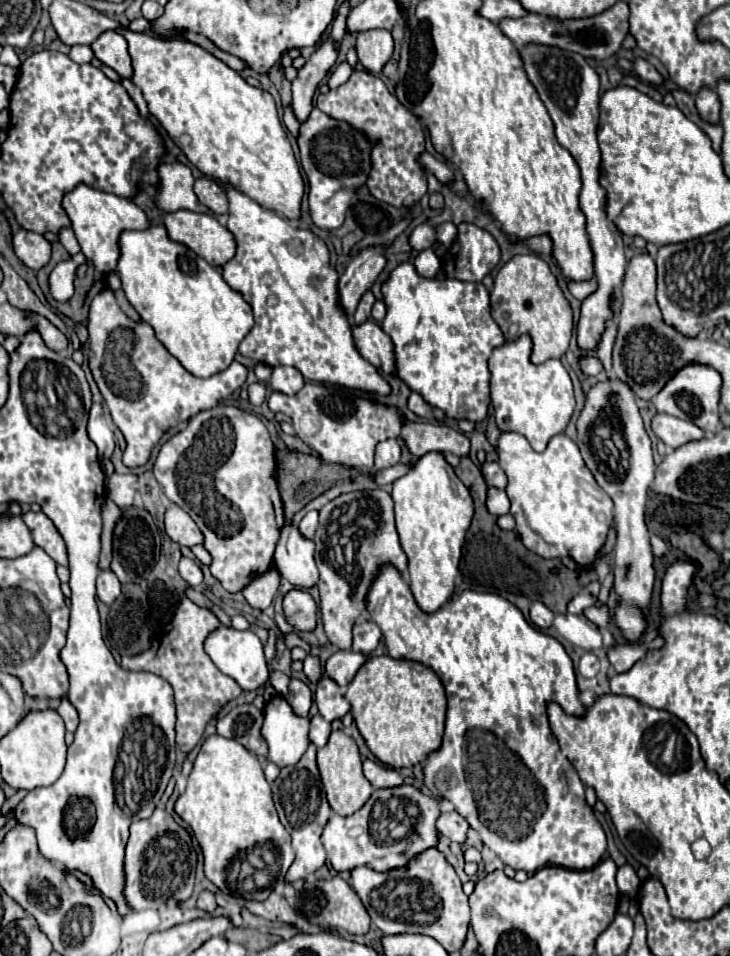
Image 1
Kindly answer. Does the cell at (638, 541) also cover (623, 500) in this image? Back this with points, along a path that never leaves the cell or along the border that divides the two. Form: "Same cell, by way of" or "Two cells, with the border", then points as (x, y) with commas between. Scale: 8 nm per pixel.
Same cell, by way of (634, 505)

